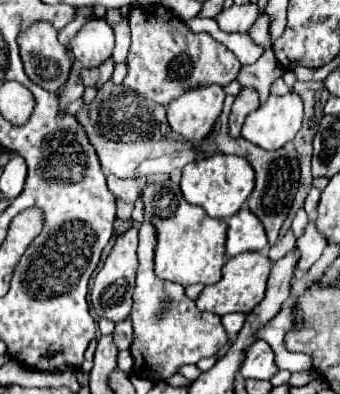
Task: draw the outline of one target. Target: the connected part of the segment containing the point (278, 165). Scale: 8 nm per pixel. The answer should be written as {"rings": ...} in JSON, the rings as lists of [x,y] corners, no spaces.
{"rings":[[[226,97],[224,101],[224,109],[222,109],[222,117],[218,119],[218,129],[214,129],[210,137],[206,141],[200,143],[200,151],[212,155],[212,153],[232,153],[232,155],[240,155],[246,157],[250,161],[250,165],[256,171],[256,185],[252,195],[248,197],[248,207],[250,211],[264,223],[266,227],[266,235],[268,235],[268,243],[274,245],[280,233],[280,227],[284,223],[284,219],[288,217],[290,205],[294,201],[294,195],[298,191],[298,181],[300,181],[300,163],[298,163],[298,151],[296,149],[276,149],[276,151],[264,151],[258,145],[250,145],[250,141],[244,141],[242,137],[232,139],[228,137],[228,113],[232,107],[234,97]]]}

